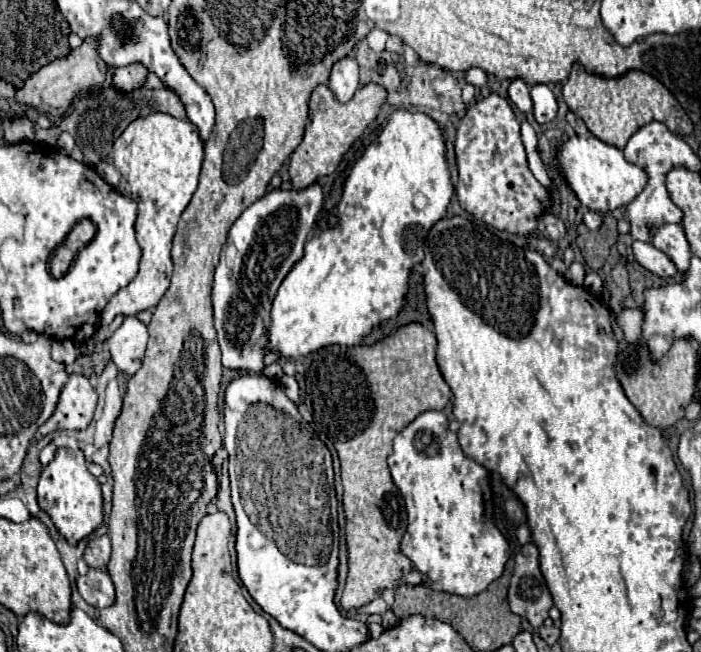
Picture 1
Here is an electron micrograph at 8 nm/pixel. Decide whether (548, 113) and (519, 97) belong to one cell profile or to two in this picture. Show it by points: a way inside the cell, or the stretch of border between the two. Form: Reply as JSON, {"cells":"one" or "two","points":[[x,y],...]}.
{"cells":"two","points":[[530,88],[530,96],[532,99],[533,106],[532,113]]}

